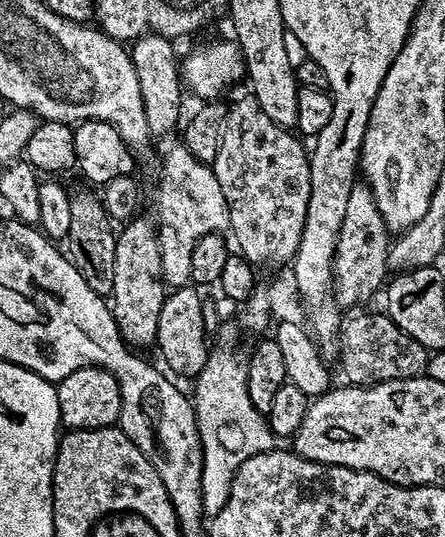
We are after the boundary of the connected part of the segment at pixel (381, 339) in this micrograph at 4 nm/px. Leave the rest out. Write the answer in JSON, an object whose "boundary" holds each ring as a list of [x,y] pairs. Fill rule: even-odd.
{"boundary":[[[383,311],[376,312],[373,316],[356,316],[352,321],[343,325],[338,337],[340,360],[344,363],[344,372],[349,376],[351,383],[356,386],[381,384],[391,380],[405,380],[415,376],[423,376],[428,370],[429,349],[422,346],[422,342],[414,342],[410,334],[406,334]]]}

